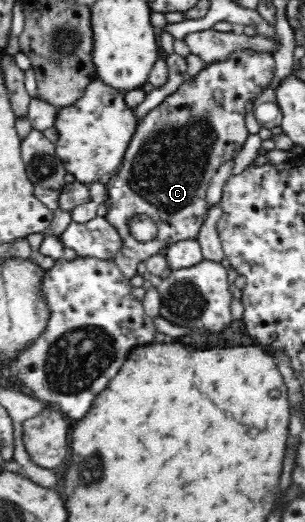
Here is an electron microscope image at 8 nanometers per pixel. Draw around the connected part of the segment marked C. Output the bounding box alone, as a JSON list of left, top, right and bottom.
[104,49,277,279]

